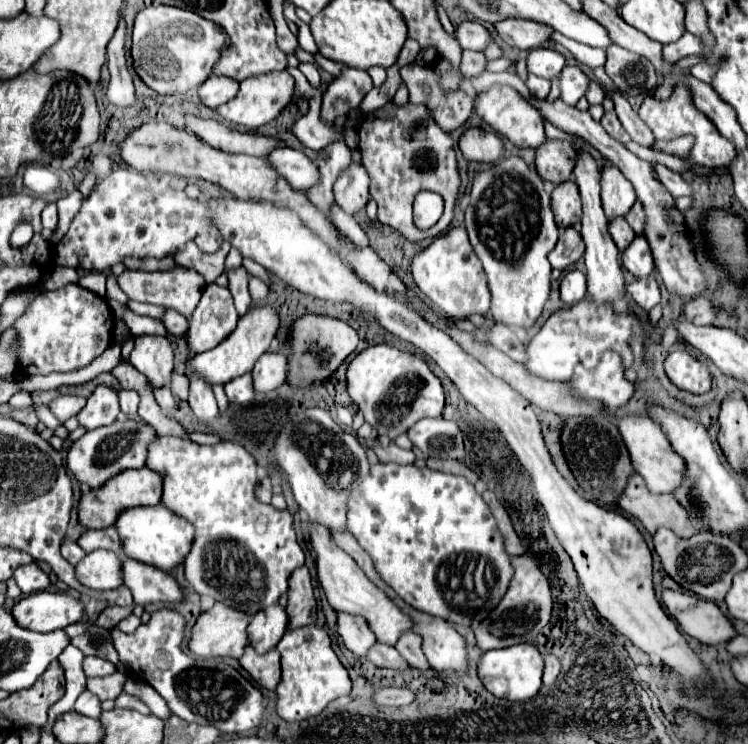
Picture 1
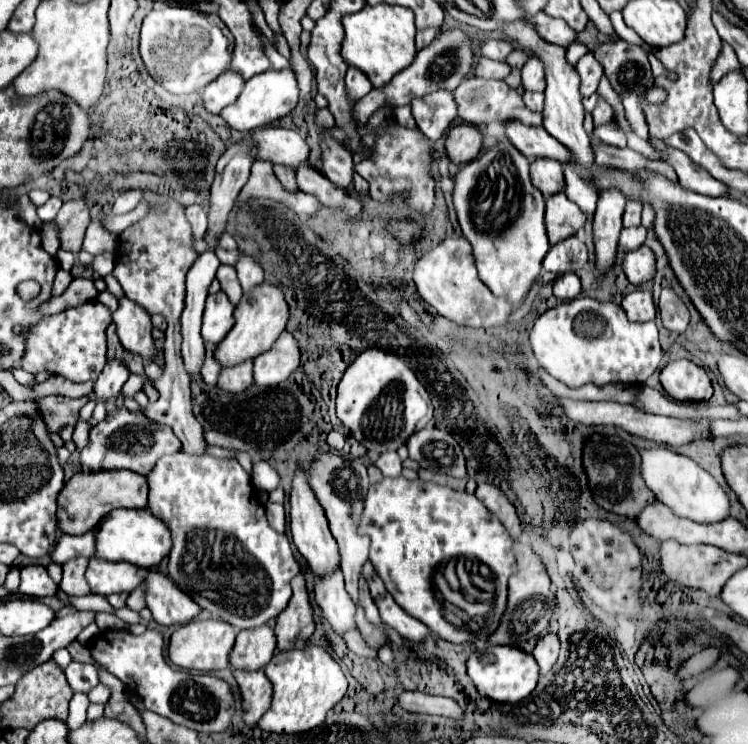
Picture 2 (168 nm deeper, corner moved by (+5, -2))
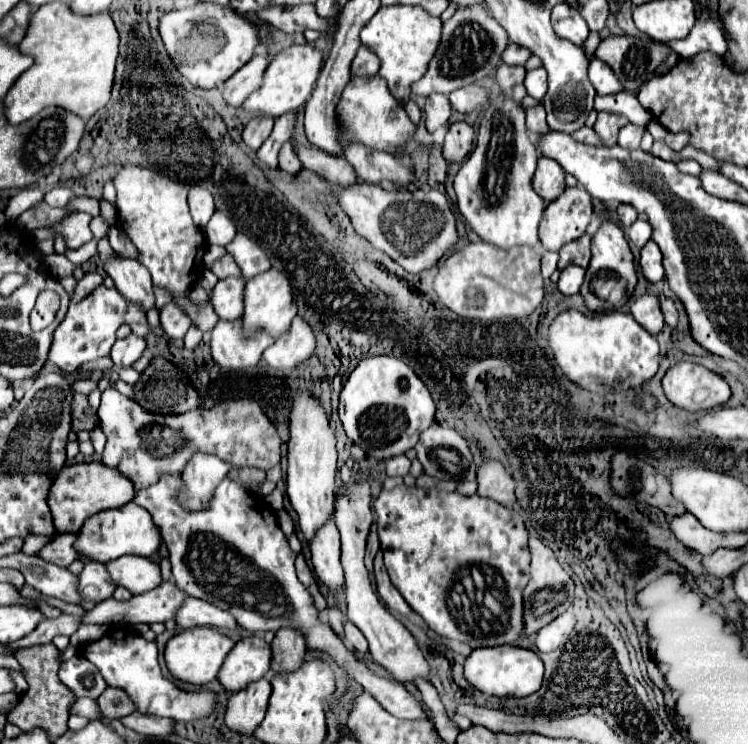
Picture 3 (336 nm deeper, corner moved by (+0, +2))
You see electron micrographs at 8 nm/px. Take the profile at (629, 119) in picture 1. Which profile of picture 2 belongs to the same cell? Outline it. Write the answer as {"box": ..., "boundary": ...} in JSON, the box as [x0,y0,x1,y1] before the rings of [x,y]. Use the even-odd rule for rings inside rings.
{"box":[649,139,727,197],"boundary":[[[649,139],[649,143],[663,153],[663,161],[675,167],[679,175],[679,183],[685,189],[701,193],[701,195],[709,195],[709,197],[727,195],[727,187],[723,187],[721,181],[715,181],[715,177],[711,177],[711,173],[707,173],[705,169],[699,169],[699,165],[695,165],[683,151],[667,147],[661,139]]]}

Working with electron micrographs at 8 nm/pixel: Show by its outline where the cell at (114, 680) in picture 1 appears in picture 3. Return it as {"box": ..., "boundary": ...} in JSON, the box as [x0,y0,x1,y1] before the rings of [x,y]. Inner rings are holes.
{"box":[98,687,136,719],"boundary":[[[106,687],[102,691],[102,695],[98,697],[98,705],[100,705],[102,715],[108,717],[108,719],[126,717],[126,715],[136,711],[136,707],[130,701],[128,693],[124,693],[122,689],[116,689],[116,687]]]}

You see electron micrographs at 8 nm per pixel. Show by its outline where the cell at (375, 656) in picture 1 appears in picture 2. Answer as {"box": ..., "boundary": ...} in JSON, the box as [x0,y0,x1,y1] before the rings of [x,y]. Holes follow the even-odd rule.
{"box":[343,629,377,659],"boundary":[[[357,629],[347,631],[347,633],[343,635],[343,639],[345,639],[347,647],[349,647],[355,655],[359,655],[359,657],[371,657],[371,659],[375,659],[375,657],[377,657],[377,653],[375,653],[373,649],[369,649],[369,647],[367,647],[367,643],[363,641],[363,637],[361,637],[361,633],[359,633]]]}

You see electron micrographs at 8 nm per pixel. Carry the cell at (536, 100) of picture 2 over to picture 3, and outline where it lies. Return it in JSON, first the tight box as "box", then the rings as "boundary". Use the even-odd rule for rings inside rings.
{"box":[526,105,548,133],"boundary":[[[536,105],[536,107],[526,107],[526,127],[532,133],[548,133],[548,125],[546,125],[546,111],[544,105]]]}

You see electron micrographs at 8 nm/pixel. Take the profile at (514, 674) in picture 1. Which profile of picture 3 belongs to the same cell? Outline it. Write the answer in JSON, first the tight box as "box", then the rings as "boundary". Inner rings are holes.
{"box":[464,645,544,697],"boundary":[[[500,645],[500,647],[484,647],[474,649],[464,665],[466,679],[482,693],[496,695],[496,697],[528,697],[542,687],[544,679],[544,663],[538,653],[514,645]]]}

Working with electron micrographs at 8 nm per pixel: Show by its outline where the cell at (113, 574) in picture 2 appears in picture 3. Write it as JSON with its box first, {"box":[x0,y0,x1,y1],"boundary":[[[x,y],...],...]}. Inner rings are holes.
{"box":[106,555,162,595],"boundary":[[[124,555],[108,561],[106,571],[116,585],[126,587],[132,595],[152,591],[156,585],[162,583],[160,567],[154,561],[138,555]]]}

